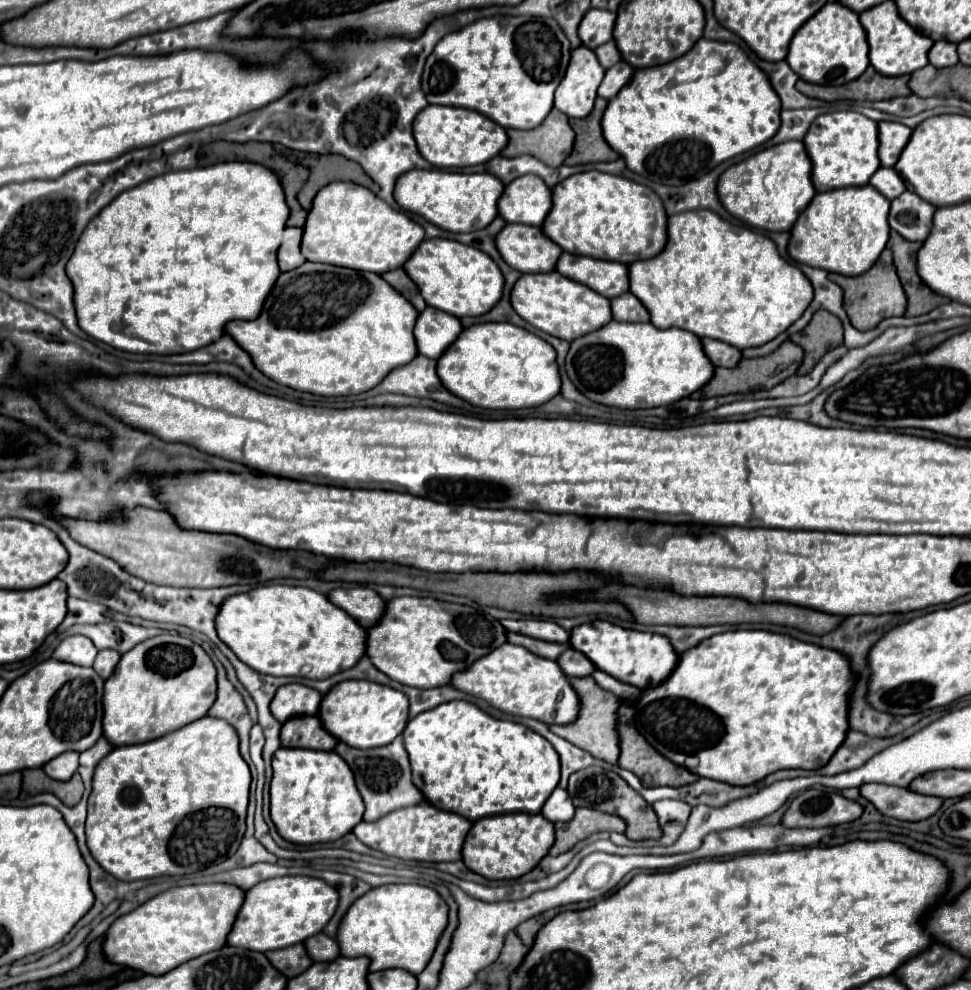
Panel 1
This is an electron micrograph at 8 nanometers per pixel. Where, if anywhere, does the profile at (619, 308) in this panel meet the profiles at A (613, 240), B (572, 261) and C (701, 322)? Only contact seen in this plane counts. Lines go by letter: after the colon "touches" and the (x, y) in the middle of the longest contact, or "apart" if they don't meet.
A: apart
B: touches (619, 295)
C: touches (642, 303)

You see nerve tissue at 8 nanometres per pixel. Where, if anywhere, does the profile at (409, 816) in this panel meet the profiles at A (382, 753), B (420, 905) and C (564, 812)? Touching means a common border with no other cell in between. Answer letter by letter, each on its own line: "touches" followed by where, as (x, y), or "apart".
A: touches (393, 811)
B: apart
C: apart

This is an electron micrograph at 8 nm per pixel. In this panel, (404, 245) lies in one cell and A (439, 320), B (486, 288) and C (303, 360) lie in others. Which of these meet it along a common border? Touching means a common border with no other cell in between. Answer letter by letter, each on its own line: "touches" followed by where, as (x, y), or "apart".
A: apart
B: touches (413, 252)
C: touches (344, 267)

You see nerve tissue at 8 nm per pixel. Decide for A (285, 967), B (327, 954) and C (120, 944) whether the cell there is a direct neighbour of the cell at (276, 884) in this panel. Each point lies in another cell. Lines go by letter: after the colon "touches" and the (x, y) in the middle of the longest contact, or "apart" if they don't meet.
A: touches (284, 947)
B: touches (312, 935)
C: touches (234, 918)

